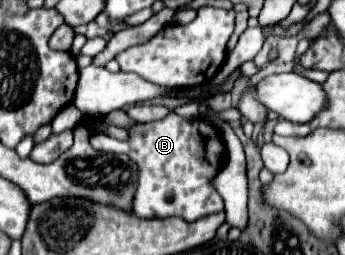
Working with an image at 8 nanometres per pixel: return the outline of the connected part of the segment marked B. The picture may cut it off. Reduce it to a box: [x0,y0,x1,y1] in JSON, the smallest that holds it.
[90,112,224,222]

